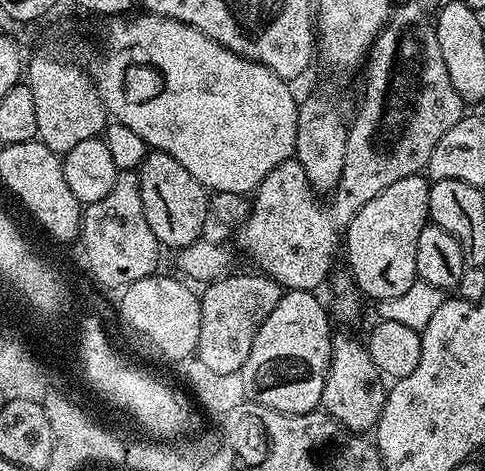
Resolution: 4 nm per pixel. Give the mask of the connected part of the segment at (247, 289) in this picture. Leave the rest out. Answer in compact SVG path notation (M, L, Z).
M255 271L241 276L229 274L221 280L211 281L200 297L200 329L195 353L202 358L208 369L228 375L239 373L240 367L250 358L250 346L254 346L254 334L270 318L270 310L278 306L282 295L279 282Z

